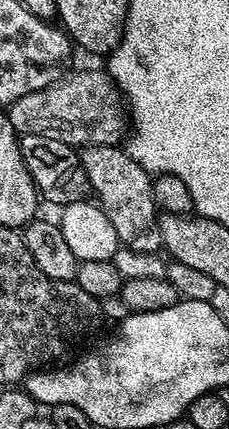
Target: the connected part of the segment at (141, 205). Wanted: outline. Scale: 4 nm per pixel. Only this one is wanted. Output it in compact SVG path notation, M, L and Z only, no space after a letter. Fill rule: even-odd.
M94 145L80 152L81 164L87 173L92 198L111 221L118 234L120 246L137 250L139 253L160 252L159 210L153 200L153 183L149 172L142 169L128 151L120 146ZM153 182L153 183L152 183Z

